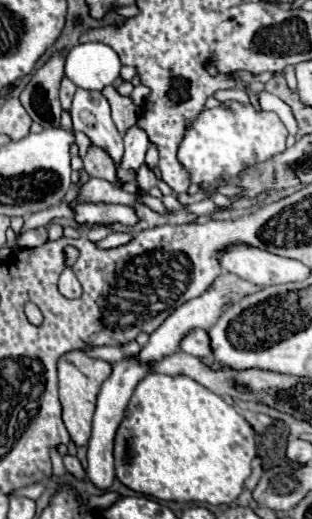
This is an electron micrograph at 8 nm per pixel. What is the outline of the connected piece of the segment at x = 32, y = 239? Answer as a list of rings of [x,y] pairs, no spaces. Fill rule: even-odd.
[[[37,227],[37,229],[31,229],[27,231],[23,237],[21,237],[21,247],[35,247],[35,245],[43,245],[47,239],[47,229],[45,227]]]

